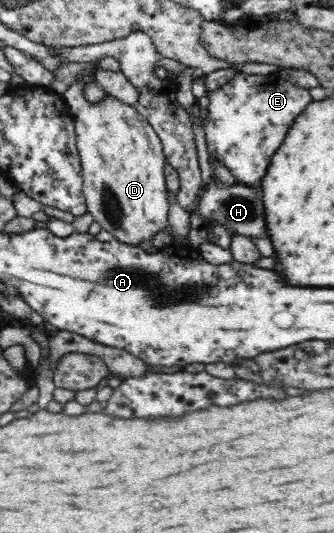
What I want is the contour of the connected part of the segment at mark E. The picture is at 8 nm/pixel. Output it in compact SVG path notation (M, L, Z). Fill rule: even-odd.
M280 74L271 75L238 75L229 83L209 91L208 112L205 117L206 141L211 157L216 157L222 165L226 165L236 181L246 185L256 185L262 181L272 156L284 143L296 118L313 102L308 89L294 85Z

